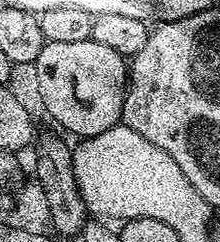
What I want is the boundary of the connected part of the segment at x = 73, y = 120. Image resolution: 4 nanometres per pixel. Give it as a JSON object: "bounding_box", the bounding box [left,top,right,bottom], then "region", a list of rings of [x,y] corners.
{"bounding_box":[33,39,129,138],"region":[[[91,39],[85,42],[46,42],[41,54],[37,54],[33,65],[35,84],[39,87],[39,100],[43,108],[64,128],[72,132],[75,138],[96,136],[120,123],[123,115],[123,103],[129,83],[129,64],[124,56],[117,54],[109,46]]]}

